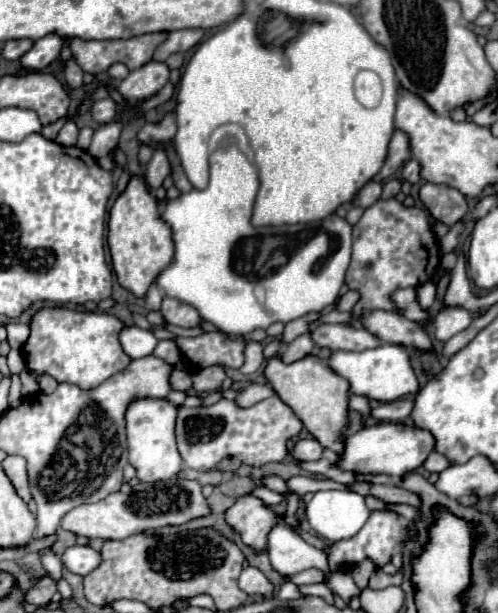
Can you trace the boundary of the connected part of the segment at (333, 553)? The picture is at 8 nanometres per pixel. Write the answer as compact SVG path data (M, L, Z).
M381 510L381 512L371 512L367 524L349 540L341 540L341 542L333 542L327 548L327 558L329 558L329 568L333 572L337 572L341 566L355 566L357 562L363 562L365 558L373 560L377 568L385 566L387 562L391 562L393 550L395 546L401 546L403 542L411 540L415 534L407 528L399 524L399 516L393 510Z

